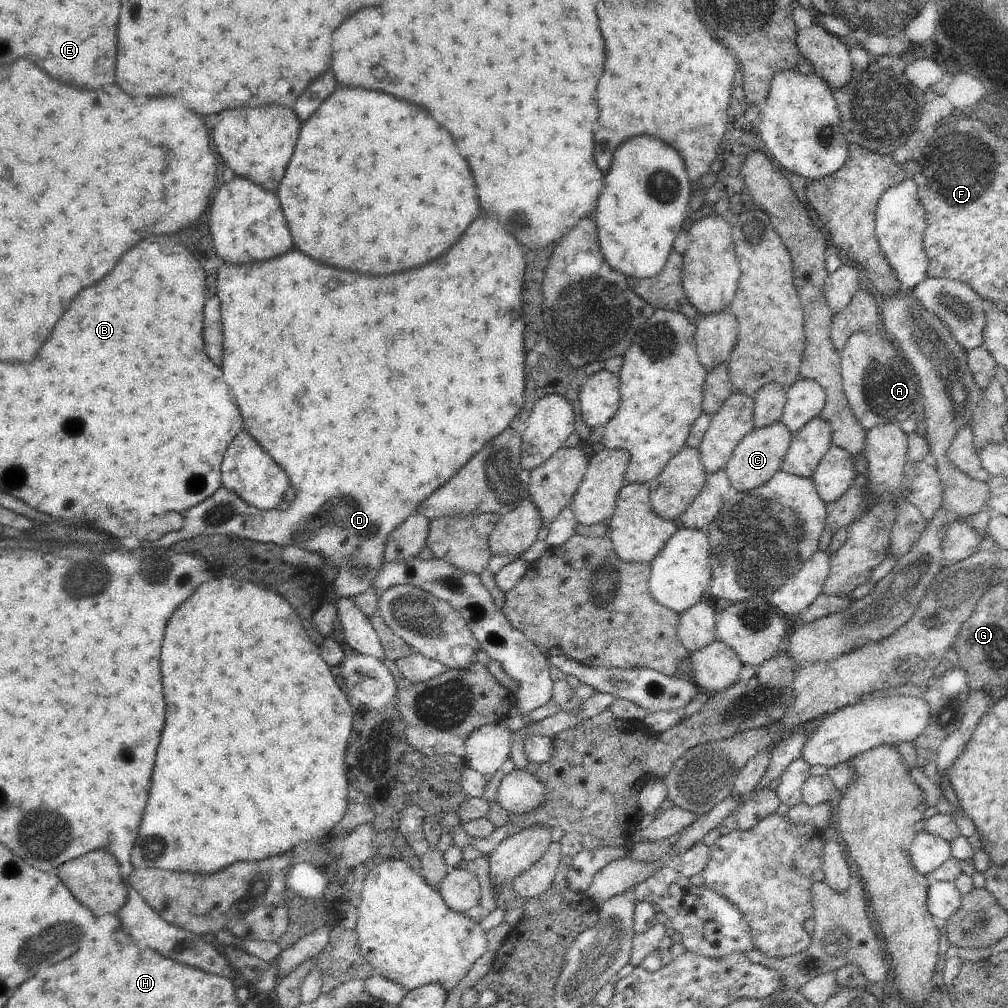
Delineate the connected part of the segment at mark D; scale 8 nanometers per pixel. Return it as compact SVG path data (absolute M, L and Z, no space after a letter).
M478 218L470 224L470 228L464 232L462 240L450 248L444 256L436 258L434 262L426 264L424 268L416 268L416 270L410 270L410 272L402 272L402 274L392 274L392 276L360 276L360 274L352 274L352 272L344 272L344 270L336 270L336 268L330 268L330 266L322 266L318 264L316 260L304 256L302 252L298 250L290 250L288 254L280 256L280 258L274 258L270 262L260 262L260 264L246 264L246 266L222 266L218 270L218 296L222 300L222 322L224 322L224 364L222 364L222 380L234 390L234 396L236 396L236 402L238 402L238 408L242 412L242 418L244 418L244 430L256 440L256 442L285 470L289 476L290 484L296 488L296 494L291 505L285 511L279 511L278 509L266 509L260 510L255 506L250 506L247 502L244 502L235 492L228 490L227 488L220 487L210 498L207 498L204 502L201 502L198 506L191 508L184 519L184 526L179 531L174 531L165 534L160 540L152 541L151 543L140 543L139 547L161 549L170 548L173 544L180 541L189 541L196 537L211 537L212 535L234 535L241 539L248 539L257 543L272 543L279 547L297 546L304 550L318 553L326 562L326 564L333 566L338 570L334 581L328 586L326 596L321 600L322 605L334 605L336 606L339 599L352 599L359 594L365 593L369 588L374 587L375 576L379 573L385 561L383 556L385 555L385 546L387 538L402 524L409 516L414 513L418 514L417 508L424 502L431 494L434 494L441 486L444 486L448 480L450 480L455 474L458 474L458 470L462 466L466 466L466 462L478 454L478 450L482 450L482 446L486 446L488 442L492 442L498 434L502 434L510 422L514 420L514 416L518 416L524 406L524 388L526 388L526 380L524 380L524 360L526 360L526 354L524 354L524 330L526 330L526 324L522 322L522 290L524 290L524 270L526 270L526 258L524 258L524 252L522 248L518 246L518 242L514 240L512 234L508 234L504 230L504 226L494 220L494 218Z

